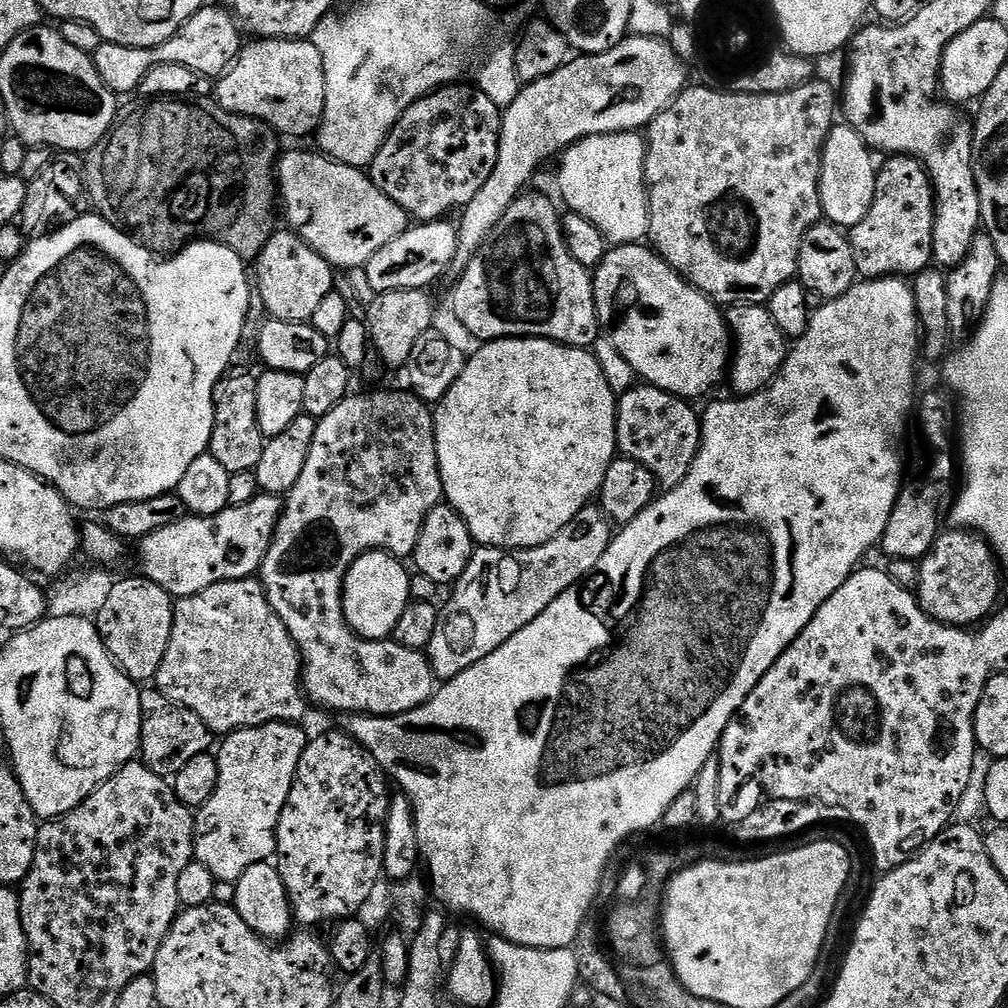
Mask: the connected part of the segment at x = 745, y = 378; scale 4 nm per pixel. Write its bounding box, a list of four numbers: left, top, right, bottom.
[726,304,790,396]

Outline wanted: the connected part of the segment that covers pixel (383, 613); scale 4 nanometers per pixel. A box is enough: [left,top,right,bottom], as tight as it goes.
[344,552,413,640]

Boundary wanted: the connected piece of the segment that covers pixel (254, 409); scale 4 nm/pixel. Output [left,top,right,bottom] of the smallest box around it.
[208,372,266,474]

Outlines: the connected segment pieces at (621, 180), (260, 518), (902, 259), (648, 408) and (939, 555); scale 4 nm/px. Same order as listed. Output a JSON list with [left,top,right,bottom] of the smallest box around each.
[[560,131,648,245],[139,494,282,598],[847,154,936,278],[616,383,700,489],[914,531,1002,628]]

